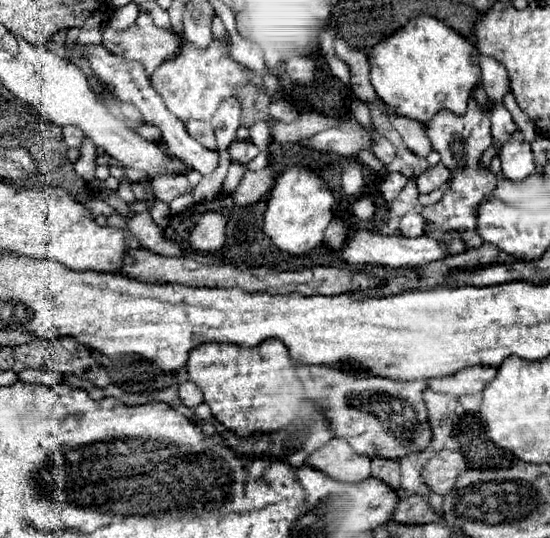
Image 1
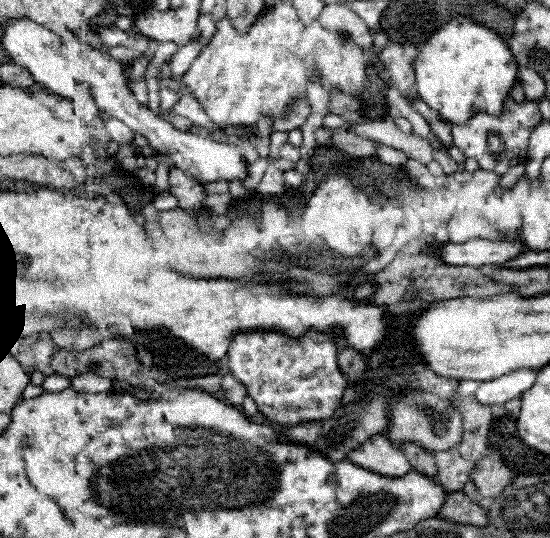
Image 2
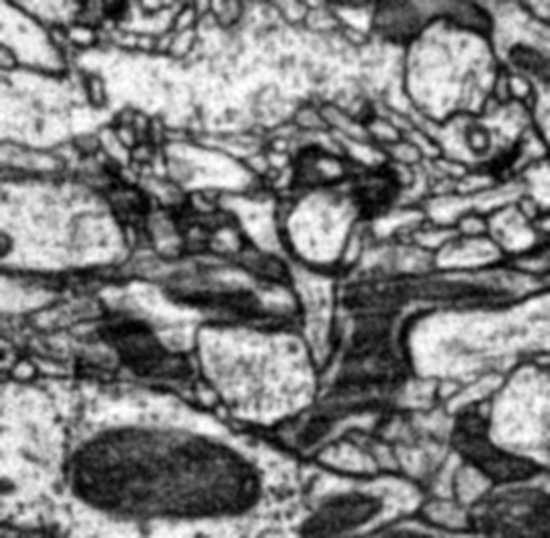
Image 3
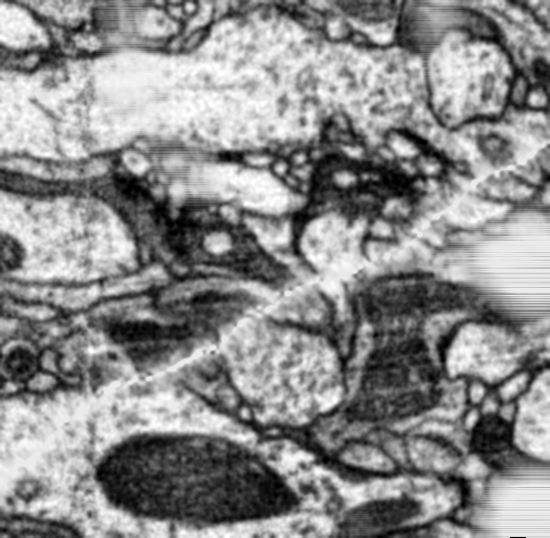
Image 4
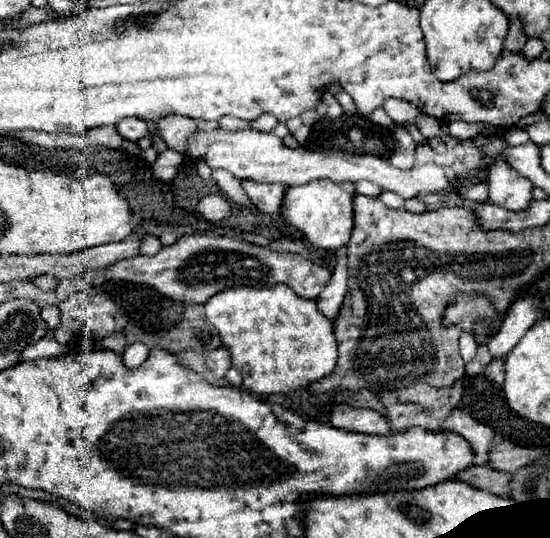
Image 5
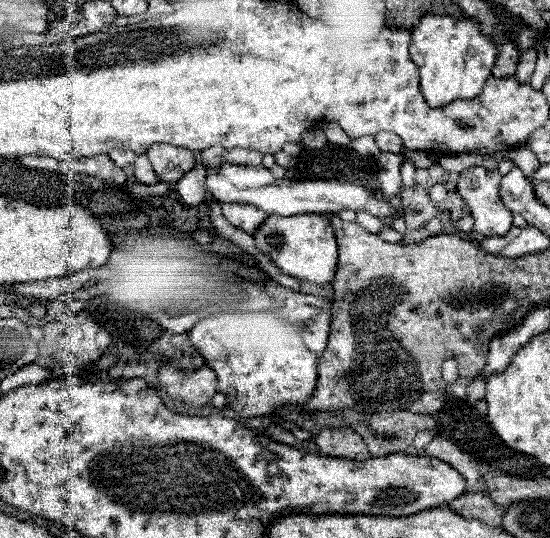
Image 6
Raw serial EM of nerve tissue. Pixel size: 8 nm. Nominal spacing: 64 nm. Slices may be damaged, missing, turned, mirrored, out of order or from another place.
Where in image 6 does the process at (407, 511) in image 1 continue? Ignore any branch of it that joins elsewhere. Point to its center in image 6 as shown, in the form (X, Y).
(480, 506)

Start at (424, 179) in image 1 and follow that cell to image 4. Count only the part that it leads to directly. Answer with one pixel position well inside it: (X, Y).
(518, 192)

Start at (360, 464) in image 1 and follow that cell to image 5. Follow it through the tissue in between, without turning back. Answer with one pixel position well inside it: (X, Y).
(343, 418)

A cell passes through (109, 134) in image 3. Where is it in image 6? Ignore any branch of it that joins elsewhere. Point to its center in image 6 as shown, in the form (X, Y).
(123, 158)

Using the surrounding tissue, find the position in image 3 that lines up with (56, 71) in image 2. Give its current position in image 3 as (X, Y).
(37, 54)

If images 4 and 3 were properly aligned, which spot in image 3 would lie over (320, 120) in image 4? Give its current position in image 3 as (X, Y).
(301, 109)

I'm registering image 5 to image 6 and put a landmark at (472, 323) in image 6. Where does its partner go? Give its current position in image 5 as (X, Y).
(487, 293)

